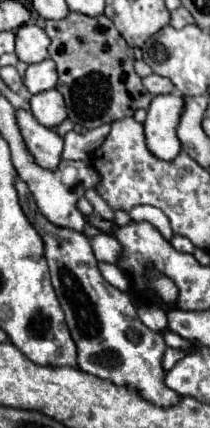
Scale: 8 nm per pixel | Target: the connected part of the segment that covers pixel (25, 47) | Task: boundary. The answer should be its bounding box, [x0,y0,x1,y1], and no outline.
[16,24,50,64]

